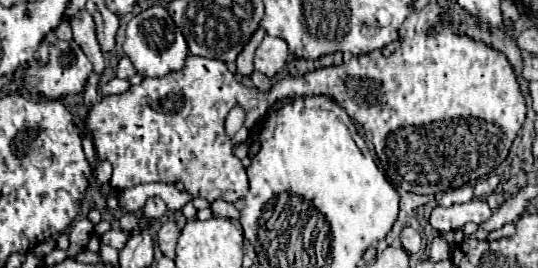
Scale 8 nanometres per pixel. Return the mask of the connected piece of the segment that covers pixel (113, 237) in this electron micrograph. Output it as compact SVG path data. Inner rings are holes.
M114 228L114 230L104 232L104 234L100 236L100 240L120 252L120 250L126 246L126 242L128 242L128 234L126 234L124 230L120 230L120 228Z

